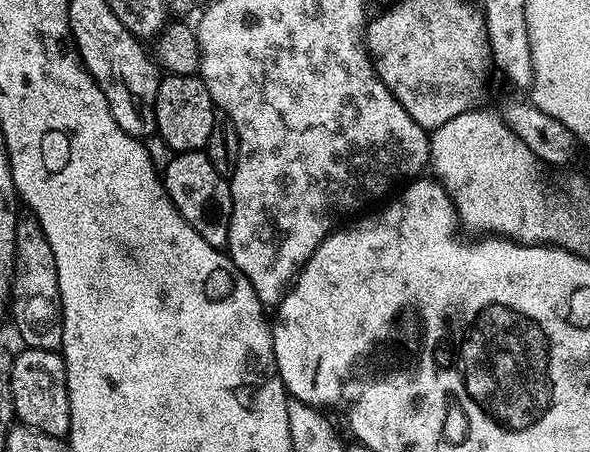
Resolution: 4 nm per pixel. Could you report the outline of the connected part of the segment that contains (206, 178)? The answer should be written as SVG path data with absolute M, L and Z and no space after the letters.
M208 152L178 153L170 161L170 165L163 169L163 184L169 192L171 203L187 219L211 247L224 250L229 244L229 220L233 210L233 192L229 189L226 177L219 175L211 163Z

